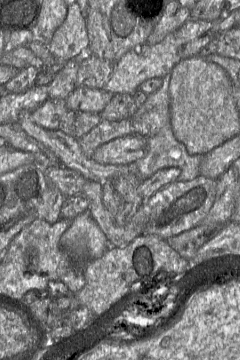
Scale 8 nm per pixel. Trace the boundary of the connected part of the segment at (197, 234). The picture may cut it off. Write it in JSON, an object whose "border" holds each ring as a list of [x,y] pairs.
{"border":[[[197,225],[167,240],[168,244],[185,259],[192,259],[197,250],[216,236],[224,225]]]}

